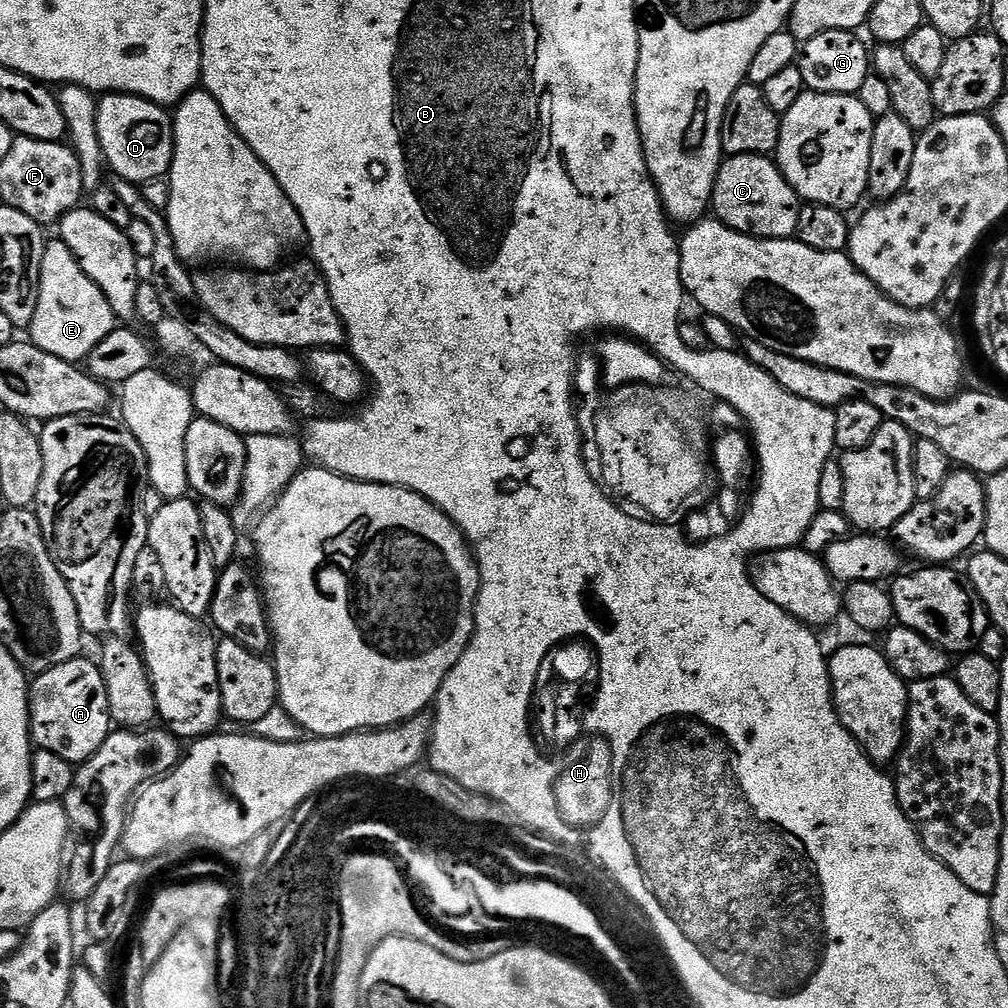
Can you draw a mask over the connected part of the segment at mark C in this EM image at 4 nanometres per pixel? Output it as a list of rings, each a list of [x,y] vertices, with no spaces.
[[[730,156],[716,171],[710,208],[715,219],[721,220],[725,226],[736,232],[758,236],[762,240],[786,240],[795,237],[801,207],[800,195],[790,186],[790,182],[786,182],[775,159],[768,156]]]

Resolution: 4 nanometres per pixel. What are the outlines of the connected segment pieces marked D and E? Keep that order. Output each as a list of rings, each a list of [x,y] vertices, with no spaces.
[[[113,92],[111,94],[104,94],[99,97],[98,100],[98,138],[102,142],[102,150],[104,151],[104,158],[107,164],[107,167],[111,169],[113,173],[122,178],[126,178],[132,184],[145,185],[150,180],[159,180],[161,178],[167,177],[169,175],[169,168],[172,165],[172,155],[173,155],[173,117],[168,116],[163,107],[154,102],[150,102],[146,98],[141,96],[128,96],[125,92]]]
[[[59,238],[49,239],[44,245],[42,266],[40,267],[40,289],[38,290],[38,310],[30,329],[31,343],[37,344],[46,354],[54,354],[63,360],[87,361],[88,355],[118,327],[114,310],[102,290],[78,266],[74,254]]]

